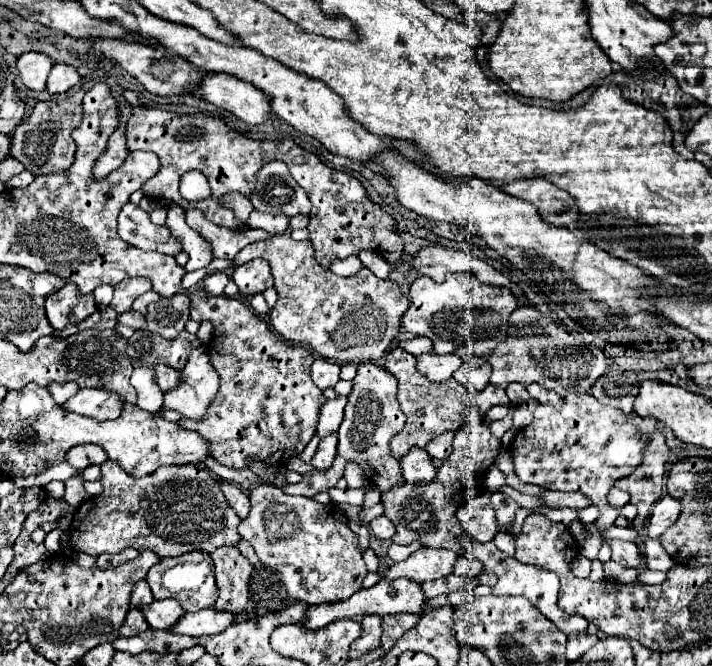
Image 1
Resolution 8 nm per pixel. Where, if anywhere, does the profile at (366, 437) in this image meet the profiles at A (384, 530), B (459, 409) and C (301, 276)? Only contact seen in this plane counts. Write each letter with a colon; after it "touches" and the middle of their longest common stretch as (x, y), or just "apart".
A: apart
B: touches (399, 408)
C: touches (368, 362)

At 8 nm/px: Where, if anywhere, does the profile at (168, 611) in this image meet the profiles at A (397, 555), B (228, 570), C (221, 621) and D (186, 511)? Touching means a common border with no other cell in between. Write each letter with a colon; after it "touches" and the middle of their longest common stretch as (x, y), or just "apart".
A: apart
B: apart
C: touches (177, 621)
D: apart

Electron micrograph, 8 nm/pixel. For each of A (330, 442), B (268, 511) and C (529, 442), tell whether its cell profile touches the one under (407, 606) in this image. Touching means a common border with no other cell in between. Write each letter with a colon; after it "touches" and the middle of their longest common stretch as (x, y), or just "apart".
A: apart
B: touches (337, 601)
C: apart

